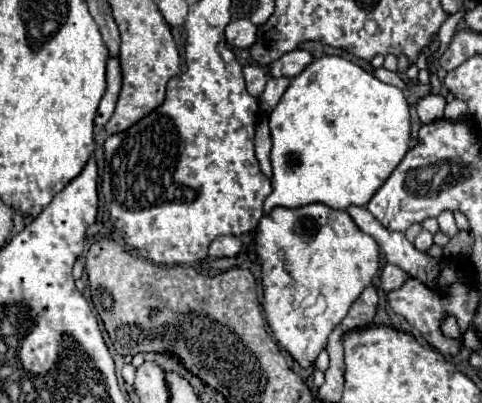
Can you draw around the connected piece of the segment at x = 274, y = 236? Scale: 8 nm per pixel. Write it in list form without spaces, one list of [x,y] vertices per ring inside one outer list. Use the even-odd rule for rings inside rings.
[[[320,202],[300,208],[272,208],[270,214],[260,218],[254,232],[254,244],[262,264],[262,308],[266,312],[266,322],[280,346],[288,350],[302,368],[308,368],[326,348],[330,332],[344,320],[352,302],[376,276],[380,256],[378,244],[374,242],[374,238],[358,230],[348,212],[332,210],[330,206]],[[296,286],[304,286],[308,294],[296,292]]]

